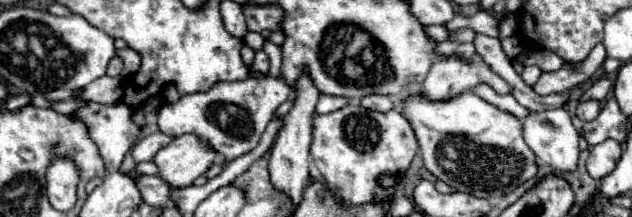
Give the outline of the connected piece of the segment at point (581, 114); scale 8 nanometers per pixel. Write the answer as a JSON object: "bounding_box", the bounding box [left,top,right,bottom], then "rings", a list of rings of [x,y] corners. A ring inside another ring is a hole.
{"bounding_box":[577,101,601,121],"rings":[[[583,101],[577,107],[577,117],[583,121],[593,121],[601,113],[601,103],[599,101]]]}

